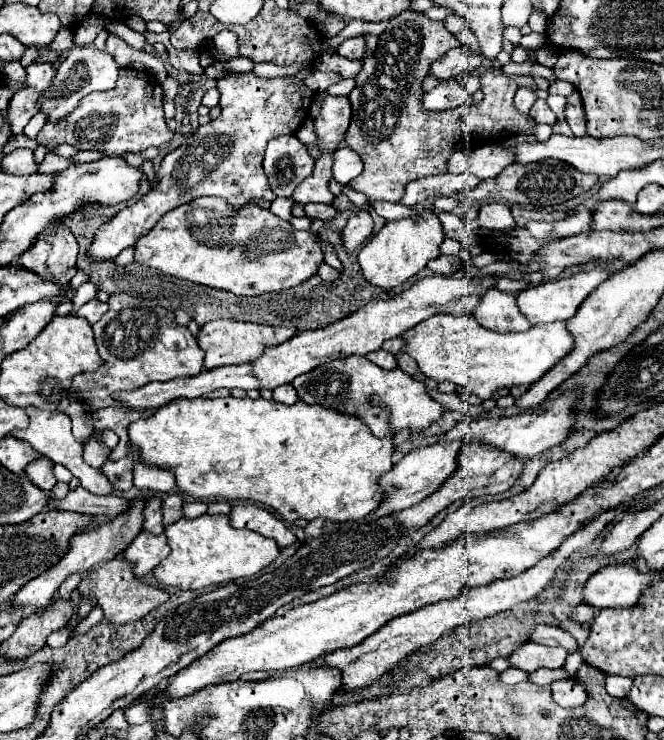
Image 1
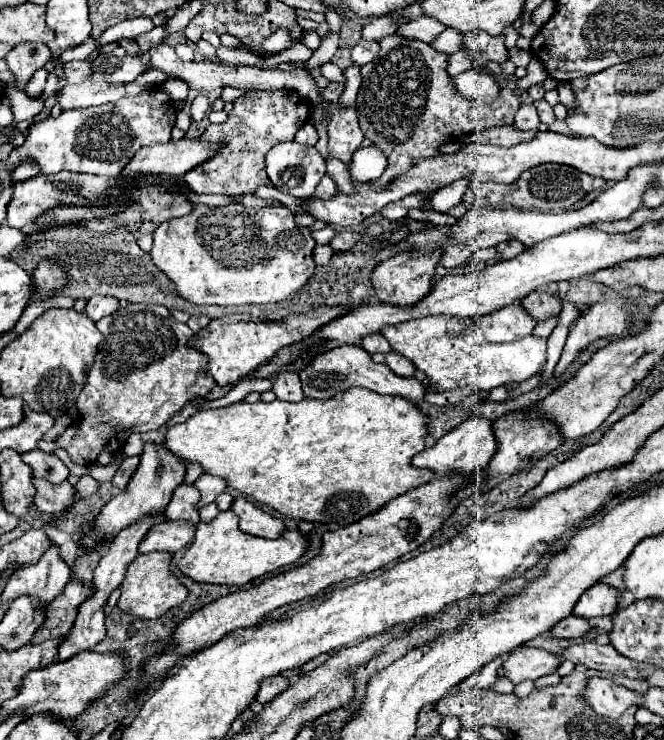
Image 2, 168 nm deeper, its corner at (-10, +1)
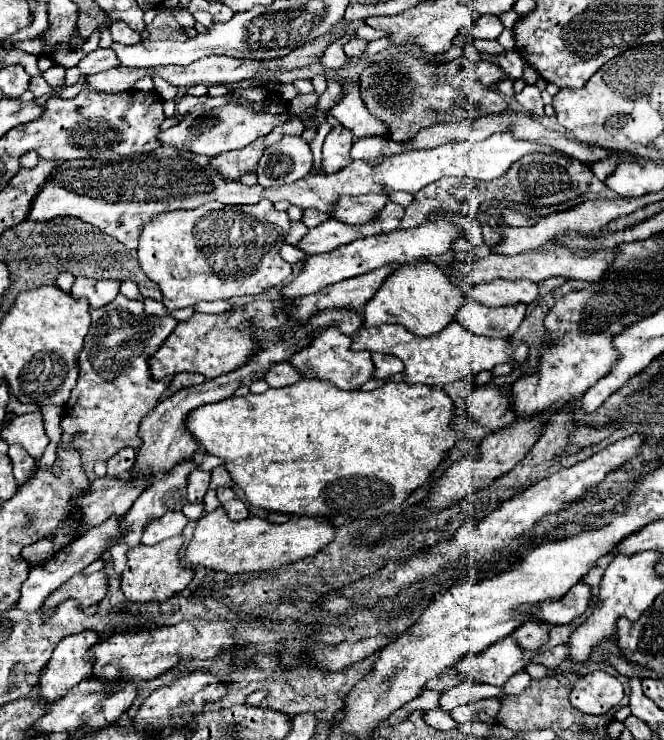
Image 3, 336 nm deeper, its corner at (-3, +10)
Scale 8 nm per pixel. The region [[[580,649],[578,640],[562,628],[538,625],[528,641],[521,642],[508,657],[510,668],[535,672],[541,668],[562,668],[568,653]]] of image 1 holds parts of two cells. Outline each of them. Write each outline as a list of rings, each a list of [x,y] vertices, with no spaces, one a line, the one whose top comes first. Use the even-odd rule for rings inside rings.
[[[535,626],[530,634],[529,641],[543,646],[561,647],[568,653],[574,653],[580,649],[578,640],[572,634],[554,626]]]
[[[528,640],[521,642],[521,645],[512,651],[508,660],[510,668],[530,673],[541,668],[562,668],[567,655],[568,651],[561,647],[538,645]]]

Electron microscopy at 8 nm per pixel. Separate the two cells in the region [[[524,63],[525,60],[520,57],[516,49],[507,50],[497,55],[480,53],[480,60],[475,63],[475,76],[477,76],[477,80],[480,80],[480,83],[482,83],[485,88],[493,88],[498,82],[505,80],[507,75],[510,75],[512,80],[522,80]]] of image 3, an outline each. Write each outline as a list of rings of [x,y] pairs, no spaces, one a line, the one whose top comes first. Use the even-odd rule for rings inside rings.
[[[516,49],[507,50],[497,55],[480,53],[480,59],[498,64],[506,72],[506,75],[512,77],[512,80],[522,80],[523,78],[522,71],[525,60],[520,57]]]
[[[481,59],[475,63],[475,76],[485,88],[493,88],[507,78],[506,72],[498,64]]]

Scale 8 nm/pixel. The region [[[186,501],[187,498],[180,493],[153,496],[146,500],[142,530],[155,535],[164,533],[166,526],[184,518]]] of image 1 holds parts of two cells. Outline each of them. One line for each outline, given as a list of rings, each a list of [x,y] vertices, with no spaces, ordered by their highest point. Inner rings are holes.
[[[180,493],[164,496],[162,506],[164,527],[181,521],[181,518],[184,518],[184,504],[186,501],[187,498]]]
[[[153,496],[146,500],[145,510],[143,511],[144,521],[142,530],[146,530],[151,534],[159,535],[164,533],[163,526],[163,506],[164,496]]]

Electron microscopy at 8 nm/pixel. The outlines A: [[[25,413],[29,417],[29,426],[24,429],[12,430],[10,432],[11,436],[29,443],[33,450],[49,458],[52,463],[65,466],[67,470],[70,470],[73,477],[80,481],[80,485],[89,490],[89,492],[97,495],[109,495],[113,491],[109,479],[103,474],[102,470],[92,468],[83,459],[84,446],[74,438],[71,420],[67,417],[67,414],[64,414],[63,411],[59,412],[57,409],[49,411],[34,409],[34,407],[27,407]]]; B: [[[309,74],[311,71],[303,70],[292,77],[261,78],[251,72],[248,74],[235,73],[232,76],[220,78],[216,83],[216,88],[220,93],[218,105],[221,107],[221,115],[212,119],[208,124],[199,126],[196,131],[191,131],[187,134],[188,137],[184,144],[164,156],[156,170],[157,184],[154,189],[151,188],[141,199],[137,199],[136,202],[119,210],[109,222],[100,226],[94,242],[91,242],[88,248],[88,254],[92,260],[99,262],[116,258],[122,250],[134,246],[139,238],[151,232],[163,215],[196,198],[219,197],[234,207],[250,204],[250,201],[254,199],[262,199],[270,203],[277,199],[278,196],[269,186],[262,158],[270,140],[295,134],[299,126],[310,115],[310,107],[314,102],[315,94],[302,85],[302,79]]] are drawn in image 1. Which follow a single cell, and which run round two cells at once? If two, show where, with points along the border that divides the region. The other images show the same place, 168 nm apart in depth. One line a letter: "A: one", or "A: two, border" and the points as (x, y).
A: one
B: one

